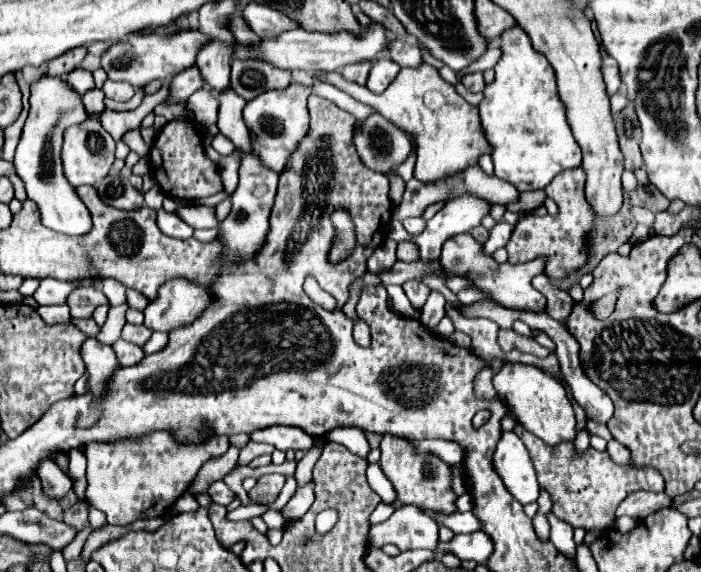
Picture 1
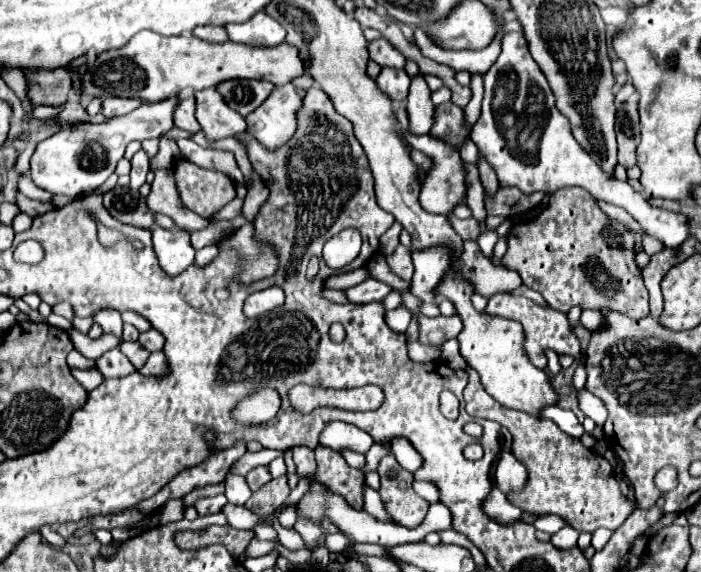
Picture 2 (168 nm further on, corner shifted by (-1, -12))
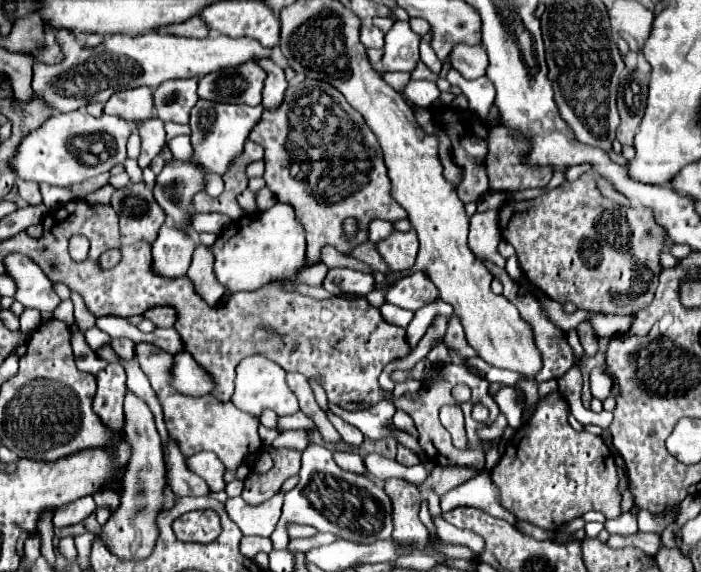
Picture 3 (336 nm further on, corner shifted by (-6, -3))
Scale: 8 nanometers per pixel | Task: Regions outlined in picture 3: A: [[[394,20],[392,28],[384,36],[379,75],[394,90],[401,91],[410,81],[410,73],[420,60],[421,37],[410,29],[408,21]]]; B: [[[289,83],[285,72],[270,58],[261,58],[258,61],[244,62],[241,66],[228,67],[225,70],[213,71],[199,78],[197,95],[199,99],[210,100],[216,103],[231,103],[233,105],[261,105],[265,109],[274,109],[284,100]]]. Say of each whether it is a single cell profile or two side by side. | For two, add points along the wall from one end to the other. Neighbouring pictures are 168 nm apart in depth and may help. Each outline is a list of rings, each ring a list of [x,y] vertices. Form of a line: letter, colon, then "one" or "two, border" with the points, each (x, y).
A: two, border (381, 70), (406, 71), (409, 73)
B: two, border (257, 61), (256, 63), (265, 72), (261, 89), (262, 103)

